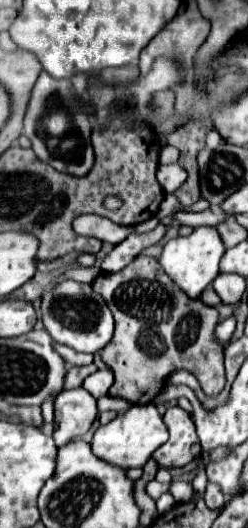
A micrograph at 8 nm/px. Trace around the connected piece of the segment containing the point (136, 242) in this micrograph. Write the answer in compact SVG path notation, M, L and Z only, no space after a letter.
M159 223L153 231L149 233L131 233L125 241L121 241L119 245L115 245L103 259L101 269L115 273L121 271L125 265L129 265L143 249L155 245L163 235L165 235L167 227L163 223Z

